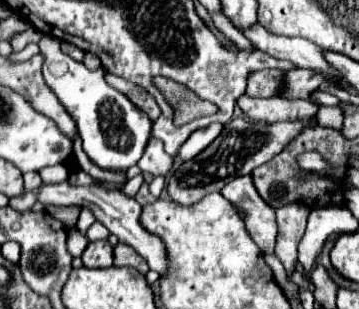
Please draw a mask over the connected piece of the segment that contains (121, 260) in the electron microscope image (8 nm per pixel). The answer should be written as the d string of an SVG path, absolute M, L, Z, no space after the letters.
M118 243L114 247L114 265L116 267L134 267L142 275L146 275L150 269L148 263L144 261L144 257L140 257L134 249L128 249L128 245L124 245L124 243Z

